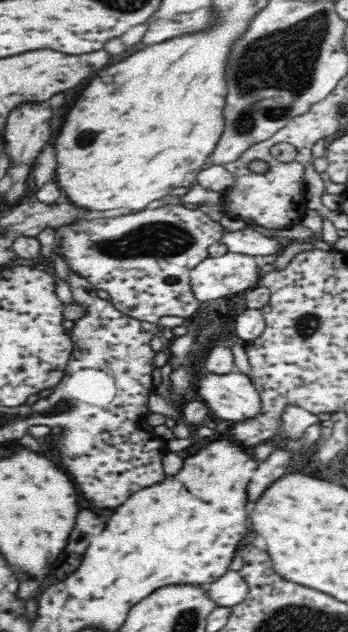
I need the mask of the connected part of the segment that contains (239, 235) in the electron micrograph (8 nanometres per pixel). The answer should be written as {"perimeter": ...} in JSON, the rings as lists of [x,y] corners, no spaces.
{"perimeter":[[[244,228],[235,232],[225,232],[222,243],[233,254],[242,254],[260,259],[264,256],[278,256],[284,250],[284,244],[276,237],[264,235],[264,233]]]}

